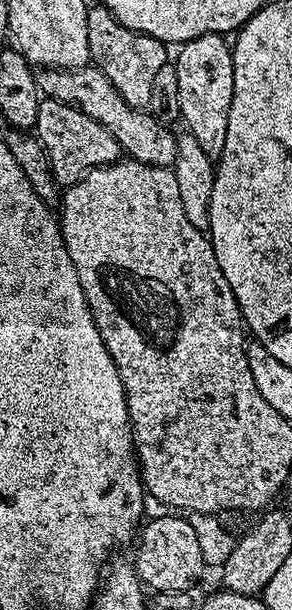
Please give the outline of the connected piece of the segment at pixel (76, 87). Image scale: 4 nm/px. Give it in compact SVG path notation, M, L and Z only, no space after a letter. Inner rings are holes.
M92 66L62 69L38 67L35 75L37 77L37 90L42 97L70 104L75 110L87 114L87 118L98 120L111 134L111 138L115 138L115 142L119 142L122 153L128 159L138 160L144 164L159 166L160 168L172 168L177 149L177 136L175 132L172 132L174 129L161 124L148 110L131 107L119 94L119 90L115 90L115 86L111 86L111 78L107 78L107 74L103 74L103 70Z

